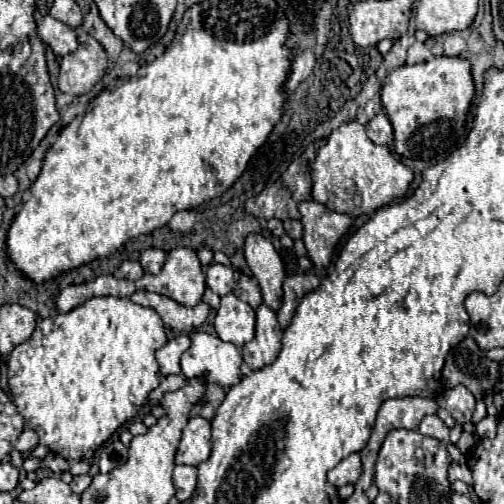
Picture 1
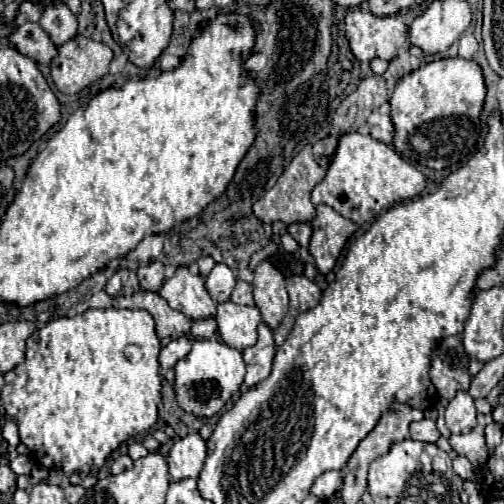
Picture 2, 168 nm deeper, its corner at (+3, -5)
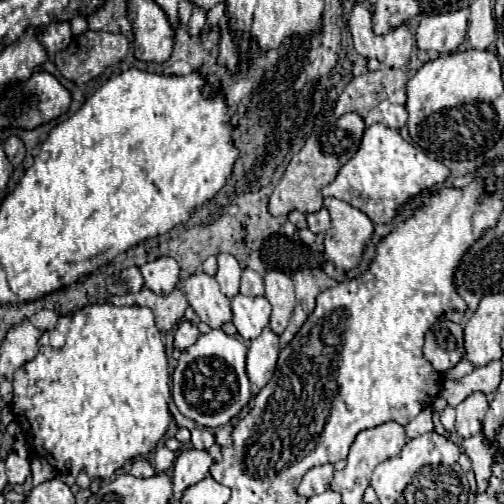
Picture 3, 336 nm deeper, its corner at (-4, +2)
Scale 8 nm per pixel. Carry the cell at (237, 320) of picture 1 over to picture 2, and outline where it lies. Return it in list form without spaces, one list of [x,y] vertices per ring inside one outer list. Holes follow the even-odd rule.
[[[231,300],[217,306],[217,326],[223,342],[239,352],[257,342],[259,310],[255,306],[239,306]]]

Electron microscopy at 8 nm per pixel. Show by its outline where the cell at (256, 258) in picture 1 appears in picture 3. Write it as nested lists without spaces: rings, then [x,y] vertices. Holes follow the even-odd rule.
[[[268,271],[264,275],[264,283],[266,283],[266,299],[272,305],[270,329],[276,335],[280,335],[284,333],[296,305],[294,285],[292,285],[292,279],[282,271]]]

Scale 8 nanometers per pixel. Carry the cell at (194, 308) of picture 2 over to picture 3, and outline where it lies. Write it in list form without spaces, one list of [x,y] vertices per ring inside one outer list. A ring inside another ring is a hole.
[[[198,271],[182,281],[182,291],[186,293],[188,303],[196,311],[200,321],[210,325],[212,329],[218,329],[232,319],[230,299],[218,289],[214,277]]]

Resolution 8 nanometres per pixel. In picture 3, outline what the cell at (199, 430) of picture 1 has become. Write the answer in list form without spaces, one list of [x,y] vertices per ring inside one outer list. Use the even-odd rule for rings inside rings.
[[[194,447],[182,449],[176,457],[174,471],[172,471],[172,487],[174,487],[174,499],[180,499],[184,495],[184,489],[196,485],[196,481],[202,481],[210,475],[212,457],[208,451],[200,451]]]

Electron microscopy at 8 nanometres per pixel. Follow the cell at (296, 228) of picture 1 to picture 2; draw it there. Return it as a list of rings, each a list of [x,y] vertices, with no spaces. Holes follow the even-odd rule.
[[[303,222],[303,224],[289,224],[287,232],[299,242],[299,246],[307,248],[309,246],[309,238],[311,238],[311,224]]]

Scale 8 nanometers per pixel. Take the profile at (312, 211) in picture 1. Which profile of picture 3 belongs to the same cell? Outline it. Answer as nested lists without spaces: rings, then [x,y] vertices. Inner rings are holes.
[[[326,197],[324,205],[332,217],[332,227],[324,237],[326,257],[336,269],[350,271],[362,261],[366,245],[374,233],[374,223],[360,209],[340,199]]]

